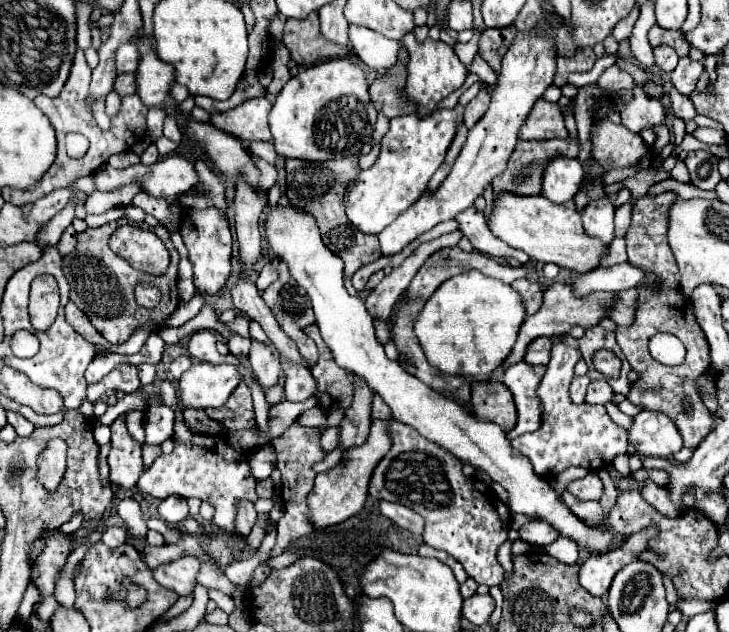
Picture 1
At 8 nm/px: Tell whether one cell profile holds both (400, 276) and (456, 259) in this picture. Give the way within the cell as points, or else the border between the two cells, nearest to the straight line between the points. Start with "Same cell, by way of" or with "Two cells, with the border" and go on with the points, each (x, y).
Two cells, with the border (402, 296), (409, 288), (413, 277), (417, 275), (419, 269), (427, 262), (427, 259), (431, 258), (432, 254), (441, 251), (441, 249), (458, 246)

